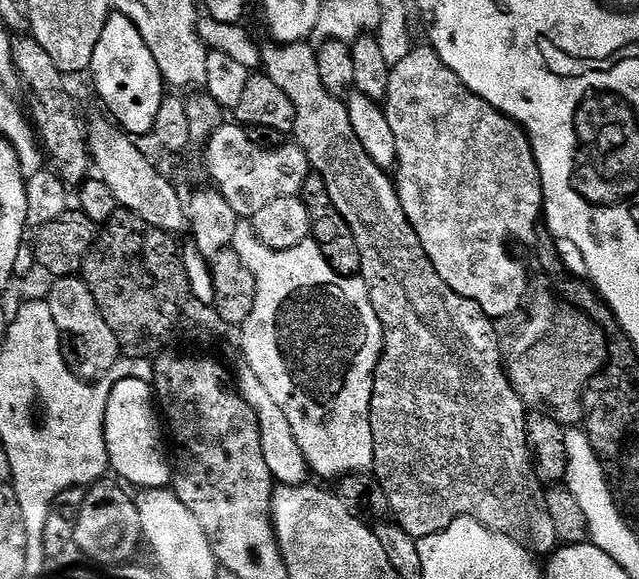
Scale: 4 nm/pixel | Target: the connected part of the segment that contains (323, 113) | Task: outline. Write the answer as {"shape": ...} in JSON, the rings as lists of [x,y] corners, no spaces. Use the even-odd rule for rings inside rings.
{"shape":[[[296,41],[293,45],[269,43],[266,49],[264,46],[260,50],[260,55],[265,76],[269,77],[271,83],[275,83],[286,93],[287,99],[291,99],[291,107],[295,107],[295,127],[292,131],[295,144],[307,155],[310,170],[318,173],[323,179],[323,183],[327,183],[327,195],[331,195],[331,203],[335,203],[339,215],[343,215],[343,219],[347,219],[347,223],[355,235],[355,243],[359,243],[359,255],[361,256],[359,276],[367,287],[369,298],[375,307],[375,315],[379,315],[379,323],[383,327],[385,342],[381,348],[381,358],[373,376],[373,394],[371,395],[371,411],[369,412],[371,439],[373,440],[373,468],[371,473],[382,485],[383,492],[387,495],[392,520],[401,525],[403,531],[407,531],[407,535],[420,539],[427,535],[443,532],[446,525],[449,525],[455,519],[474,517],[476,521],[483,523],[483,527],[487,527],[499,535],[507,535],[507,539],[511,539],[526,552],[552,554],[558,548],[559,542],[552,518],[550,518],[548,508],[545,506],[546,490],[543,488],[541,480],[535,475],[531,455],[527,451],[527,435],[525,434],[527,407],[511,387],[509,377],[505,373],[499,329],[493,326],[496,325],[494,318],[487,316],[471,299],[463,299],[463,295],[451,291],[451,287],[447,287],[447,283],[443,283],[443,279],[439,279],[439,271],[435,271],[431,259],[427,259],[427,251],[423,251],[423,243],[419,243],[419,235],[415,235],[415,231],[399,203],[394,178],[386,170],[376,166],[371,156],[364,151],[362,144],[359,143],[358,136],[355,135],[354,128],[351,127],[346,102],[340,97],[333,97],[331,91],[327,91],[327,87],[323,87],[323,79],[319,79],[316,48],[303,41]]]}

